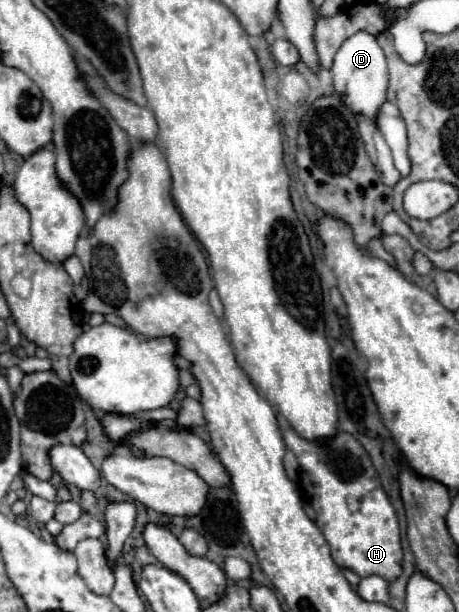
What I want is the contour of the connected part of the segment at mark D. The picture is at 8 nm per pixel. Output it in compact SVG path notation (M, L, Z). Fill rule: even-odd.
M361 31L359 37L349 37L337 51L331 67L333 75L333 89L341 95L343 105L351 113L363 113L371 119L375 119L377 109L385 101L385 91L389 83L387 75L387 61L383 55L383 49L377 43L377 37L371 33Z

